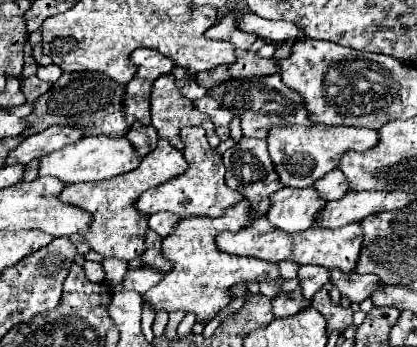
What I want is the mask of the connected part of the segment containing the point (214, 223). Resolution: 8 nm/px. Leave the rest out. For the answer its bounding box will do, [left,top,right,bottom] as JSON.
[143,200,279,324]

